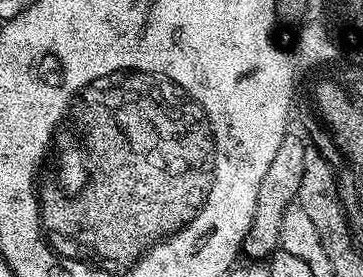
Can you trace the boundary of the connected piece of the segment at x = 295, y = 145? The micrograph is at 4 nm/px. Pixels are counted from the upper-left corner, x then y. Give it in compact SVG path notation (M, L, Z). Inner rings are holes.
M287 132L284 139L280 139L280 147L272 158L264 180L260 182L260 195L256 199L256 215L252 219L252 227L244 239L241 252L250 259L266 259L279 248L280 221L284 219L284 211L289 205L295 204L300 191L300 178L304 176L304 151L308 148L307 142L302 142L294 134Z

